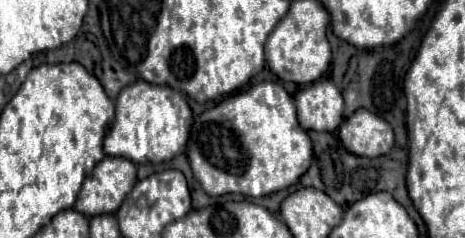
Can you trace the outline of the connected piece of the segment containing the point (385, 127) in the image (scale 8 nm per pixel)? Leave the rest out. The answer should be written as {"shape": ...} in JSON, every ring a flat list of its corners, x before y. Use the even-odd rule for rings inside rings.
{"shape":[[359,108,343,122,343,126,339,126,339,140,343,142,345,150,351,150,351,154,365,158,389,154,395,144,393,128,389,126,389,122,365,108]]}

